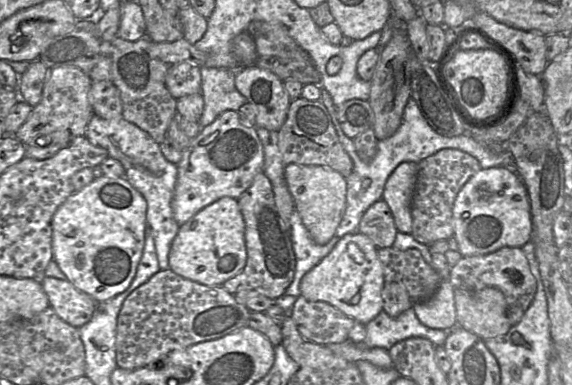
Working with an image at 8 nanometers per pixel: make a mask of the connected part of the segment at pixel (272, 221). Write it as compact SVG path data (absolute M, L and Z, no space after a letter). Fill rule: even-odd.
M263 171L255 176L249 188L239 197L238 203L245 222L247 261L243 270L222 286L231 294L252 289L275 300L285 294L293 281L296 257L289 225L285 224L278 212L272 184Z

